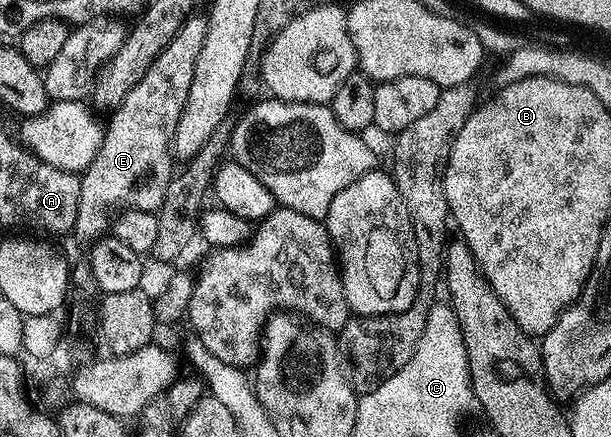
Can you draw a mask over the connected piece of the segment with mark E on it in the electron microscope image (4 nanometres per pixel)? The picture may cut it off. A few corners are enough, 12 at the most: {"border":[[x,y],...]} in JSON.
{"border":[[191,16],[109,115],[75,235],[157,212],[206,18]]}

